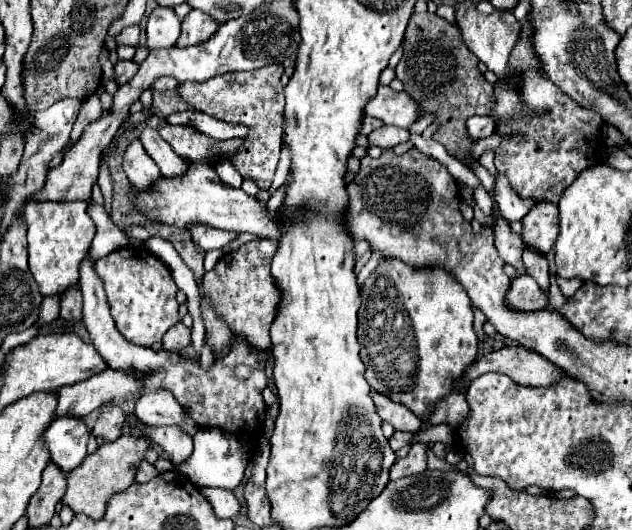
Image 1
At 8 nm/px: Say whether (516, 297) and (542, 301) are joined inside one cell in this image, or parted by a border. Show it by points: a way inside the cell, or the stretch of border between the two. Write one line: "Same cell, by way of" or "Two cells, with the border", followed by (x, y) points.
Same cell, by way of (529, 305)

